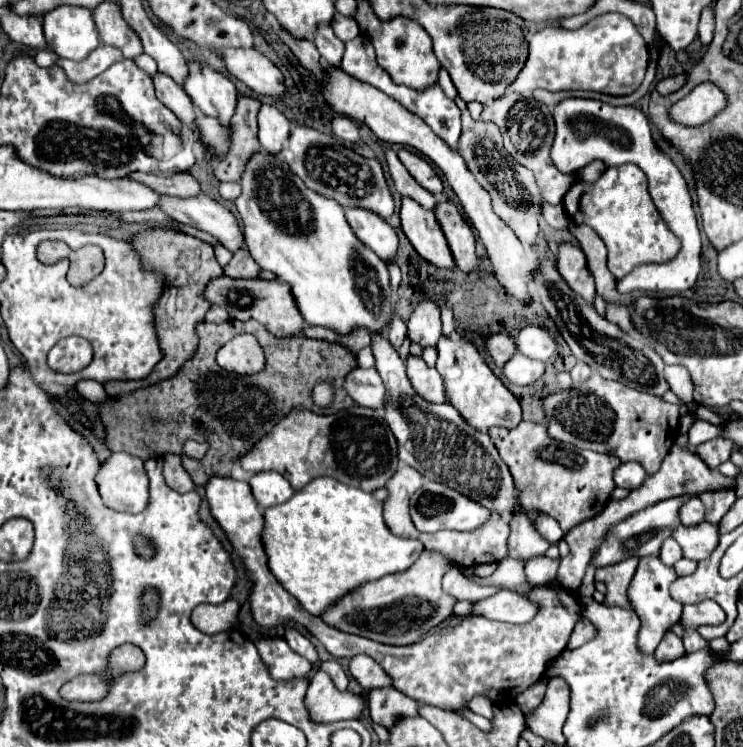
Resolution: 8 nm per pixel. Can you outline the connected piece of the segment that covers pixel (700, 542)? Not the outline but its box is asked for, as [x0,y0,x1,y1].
[674,522,720,562]

